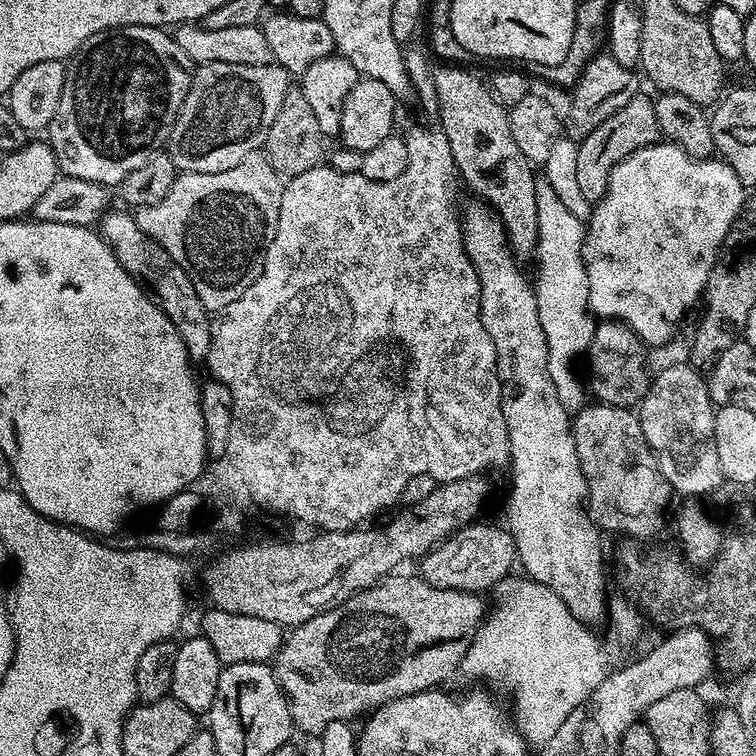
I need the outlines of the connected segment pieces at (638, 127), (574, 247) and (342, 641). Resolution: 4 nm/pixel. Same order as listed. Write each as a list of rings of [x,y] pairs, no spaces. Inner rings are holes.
[[[638,94],[622,106],[598,130],[591,132],[584,140],[579,141],[577,178],[581,197],[595,202],[603,198],[604,191],[608,189],[608,175],[618,162],[622,162],[630,154],[642,150],[646,146],[657,143],[661,139],[658,126],[658,114],[656,113],[656,101],[650,95]]]
[[[537,175],[536,178],[536,189],[534,190],[534,202],[538,208],[538,230],[536,234],[536,247],[534,249],[534,257],[536,256],[536,280],[534,276],[534,287],[536,290],[536,301],[538,302],[538,322],[542,322],[542,334],[546,334],[546,346],[548,347],[548,365],[550,366],[550,378],[554,378],[554,390],[558,390],[558,402],[562,402],[562,410],[566,410],[570,414],[581,412],[586,407],[586,399],[584,400],[584,392],[586,396],[586,388],[580,380],[576,377],[576,372],[572,369],[572,363],[576,359],[583,357],[588,351],[590,342],[592,341],[592,335],[596,329],[593,317],[590,315],[590,309],[588,307],[588,279],[586,278],[586,266],[584,265],[584,234],[586,231],[585,221],[574,218],[570,211],[566,210],[562,206],[561,199],[554,194],[553,187],[550,186],[550,182],[543,175]]]
[[[413,574],[413,576],[400,575],[386,576],[379,584],[364,588],[362,591],[354,593],[353,596],[341,599],[335,606],[325,608],[323,612],[319,612],[314,618],[295,625],[285,635],[280,650],[274,657],[274,671],[276,673],[276,681],[279,682],[280,689],[284,691],[284,697],[288,699],[288,705],[292,711],[293,725],[299,731],[301,728],[304,732],[321,734],[321,732],[326,730],[326,726],[332,722],[338,722],[339,720],[352,722],[355,716],[362,715],[361,717],[363,717],[365,714],[381,708],[383,704],[389,704],[392,700],[409,696],[415,692],[426,692],[435,689],[437,686],[443,685],[440,684],[443,680],[448,680],[452,675],[457,675],[460,672],[460,663],[464,660],[466,650],[471,646],[472,639],[476,636],[476,629],[480,626],[484,616],[484,604],[480,601],[483,599],[479,595],[470,592],[459,592],[449,588],[435,588],[416,574]]]

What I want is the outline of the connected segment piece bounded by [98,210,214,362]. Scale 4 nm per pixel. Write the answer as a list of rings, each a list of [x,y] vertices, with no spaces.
[[[131,211],[104,212],[98,221],[98,231],[112,248],[120,265],[146,286],[149,298],[158,305],[162,314],[166,314],[166,318],[170,318],[174,330],[178,330],[186,346],[189,361],[207,361],[214,320],[208,308],[202,306],[202,298],[198,298],[198,290],[194,290],[194,282],[190,282],[186,270],[182,270],[182,266],[178,266],[178,262],[174,262],[174,258],[170,258],[170,254],[166,254],[166,250],[162,250],[162,246],[158,246],[158,242],[154,242],[146,230],[142,230],[142,226],[138,226]]]

